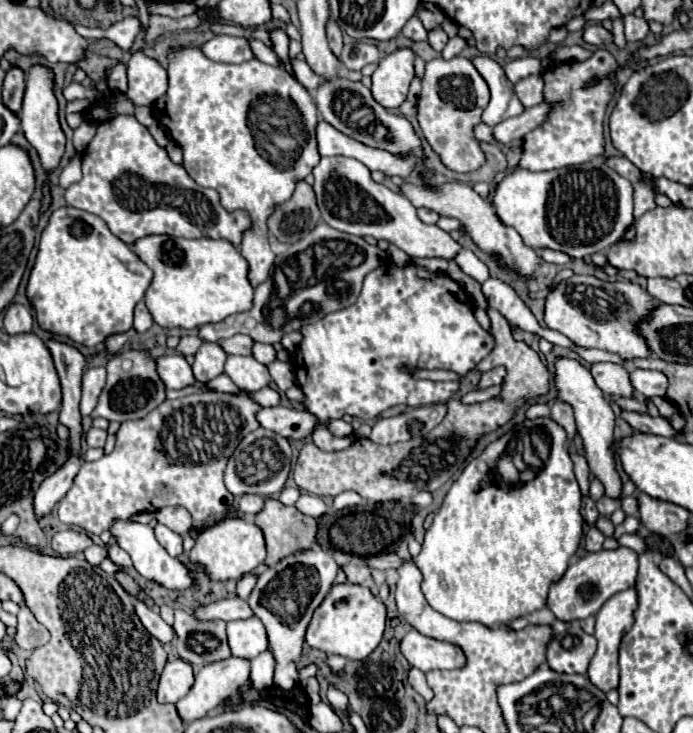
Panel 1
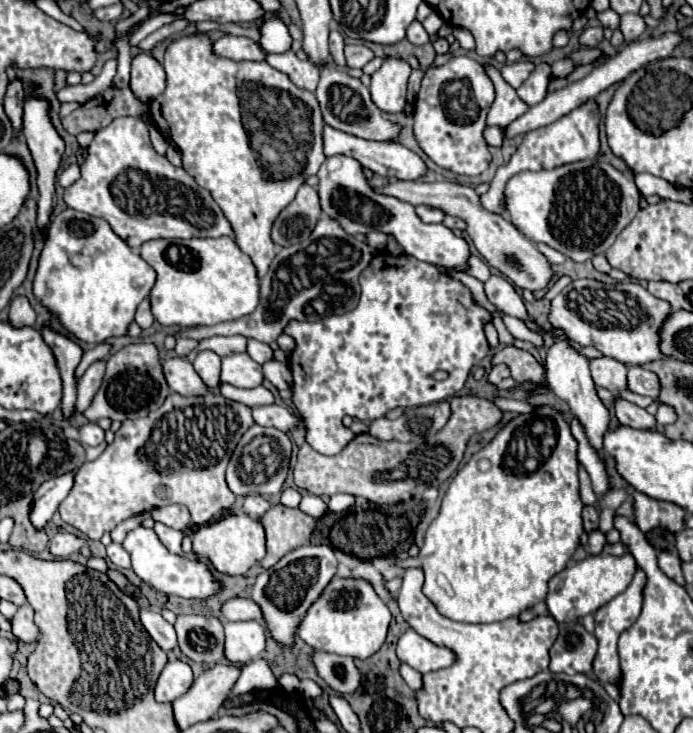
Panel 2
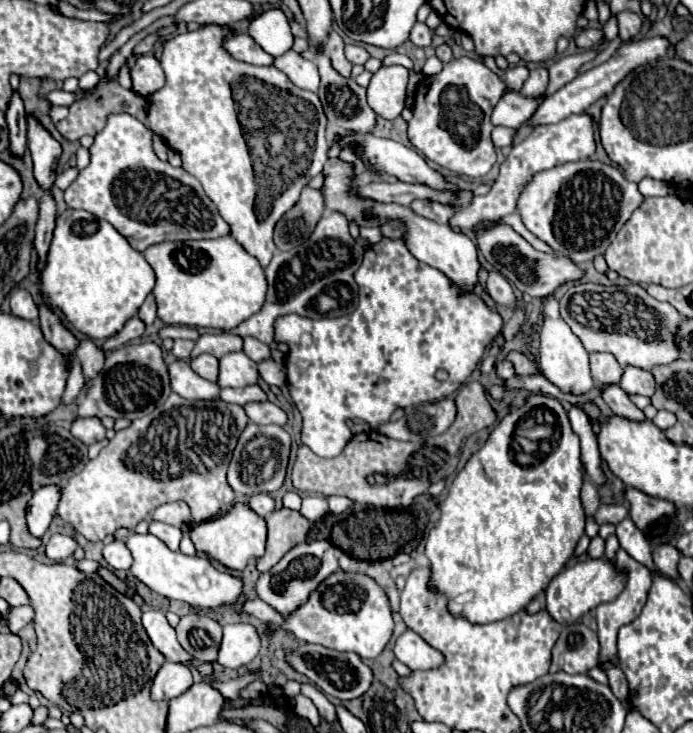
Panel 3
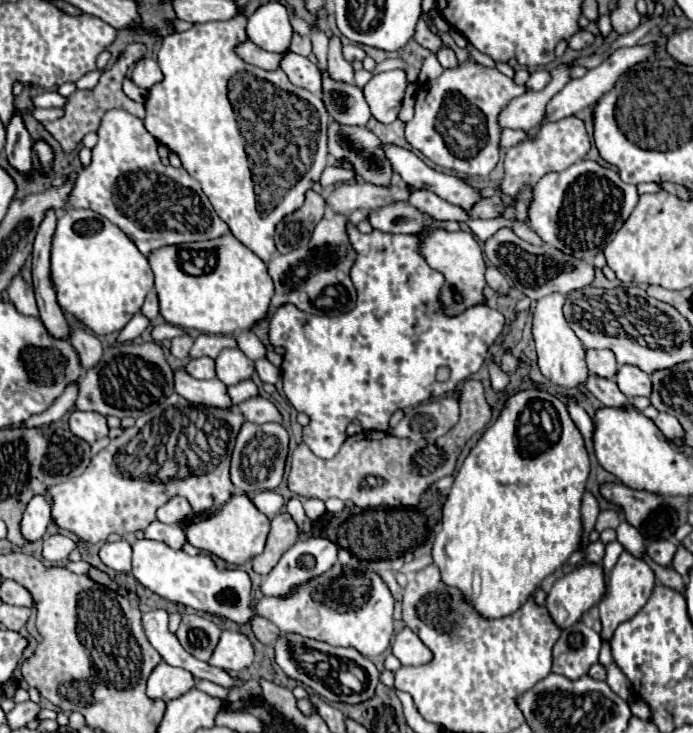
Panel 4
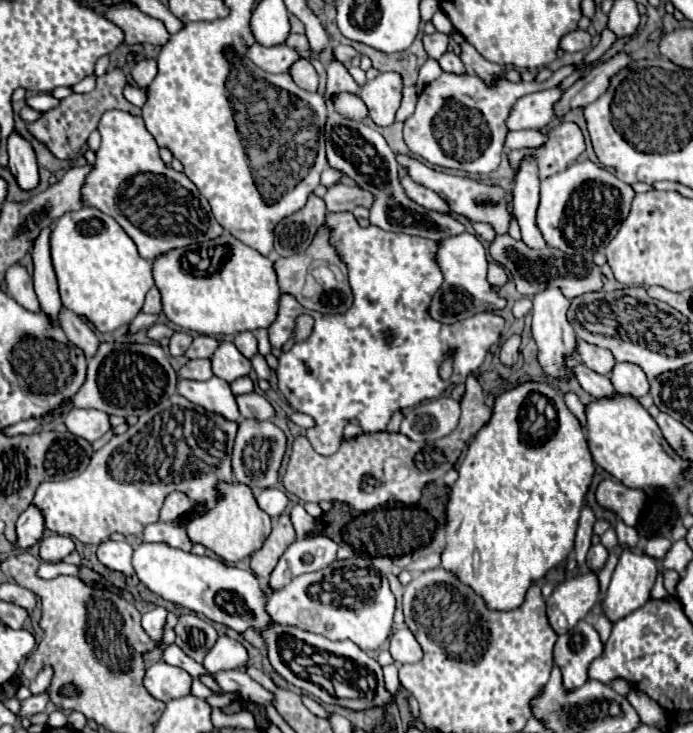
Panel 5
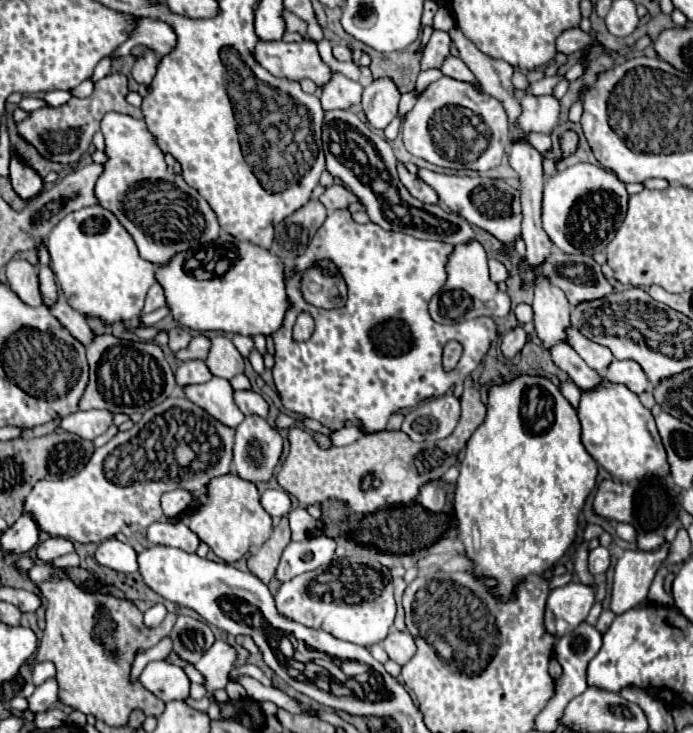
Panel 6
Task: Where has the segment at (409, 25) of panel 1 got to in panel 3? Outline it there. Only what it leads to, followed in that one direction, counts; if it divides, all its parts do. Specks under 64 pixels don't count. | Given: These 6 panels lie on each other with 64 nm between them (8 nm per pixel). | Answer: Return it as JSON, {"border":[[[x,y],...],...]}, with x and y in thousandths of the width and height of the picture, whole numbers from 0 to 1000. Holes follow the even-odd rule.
{"border":[[[600,30],[592,44],[592,57],[597,57],[600,63],[620,63],[623,60],[623,41],[615,33]]]}

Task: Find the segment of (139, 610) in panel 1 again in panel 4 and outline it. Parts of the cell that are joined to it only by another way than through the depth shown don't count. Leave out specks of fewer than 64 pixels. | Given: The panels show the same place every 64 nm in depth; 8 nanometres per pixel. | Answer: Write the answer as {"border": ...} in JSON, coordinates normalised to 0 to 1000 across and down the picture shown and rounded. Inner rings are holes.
{"border":[[[216,832],[205,840],[205,854],[208,862],[216,873],[216,879],[228,887],[228,892],[237,898],[237,903],[248,909],[260,909],[271,914],[280,925],[294,925],[303,930],[312,930],[326,939],[341,939],[346,936],[346,928],[332,925],[320,911],[309,911],[300,903],[283,900],[277,892],[271,892],[257,870],[242,859],[242,838],[240,832]]]}

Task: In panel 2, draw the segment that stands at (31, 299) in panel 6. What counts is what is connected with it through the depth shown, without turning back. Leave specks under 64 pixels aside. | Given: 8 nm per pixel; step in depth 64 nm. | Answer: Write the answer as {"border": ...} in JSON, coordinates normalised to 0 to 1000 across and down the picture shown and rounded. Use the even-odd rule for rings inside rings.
{"border":[[[26,404],[14,412],[14,423],[12,423],[12,439],[20,447],[35,447],[35,445],[49,445],[52,439],[52,428],[46,423],[46,417],[40,415],[40,409],[35,404]]]}

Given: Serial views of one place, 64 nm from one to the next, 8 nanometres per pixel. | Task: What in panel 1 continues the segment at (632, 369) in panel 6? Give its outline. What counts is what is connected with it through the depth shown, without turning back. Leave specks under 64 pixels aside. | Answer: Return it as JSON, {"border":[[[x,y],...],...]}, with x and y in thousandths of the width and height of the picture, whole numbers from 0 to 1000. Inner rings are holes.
{"border":[[[912,505],[909,508],[912,527],[929,540],[958,540],[964,529],[964,516],[947,505]]]}

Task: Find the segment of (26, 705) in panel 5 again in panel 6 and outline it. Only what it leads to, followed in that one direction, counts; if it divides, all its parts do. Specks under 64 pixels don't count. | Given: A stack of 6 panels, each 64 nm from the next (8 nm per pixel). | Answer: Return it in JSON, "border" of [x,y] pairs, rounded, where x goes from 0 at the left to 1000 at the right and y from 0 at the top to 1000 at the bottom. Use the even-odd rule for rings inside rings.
{"border":[[[66,928],[61,936],[55,936],[49,941],[49,947],[40,952],[40,969],[43,971],[63,971],[72,966],[72,960],[81,958],[84,950],[84,939],[81,939],[81,928]]]}

